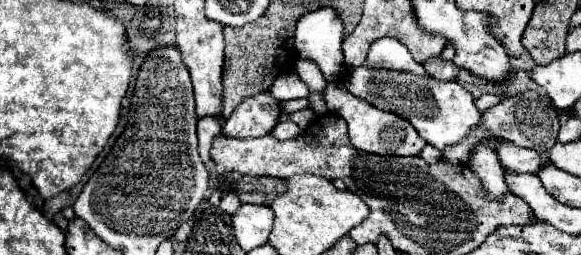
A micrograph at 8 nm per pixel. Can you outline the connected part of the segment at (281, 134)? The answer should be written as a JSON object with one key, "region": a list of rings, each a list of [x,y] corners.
{"region":[[[280,120],[276,126],[274,126],[274,130],[270,132],[276,140],[290,140],[290,138],[296,138],[298,134],[300,134],[302,130],[294,124],[294,122],[290,122],[290,120]]]}

